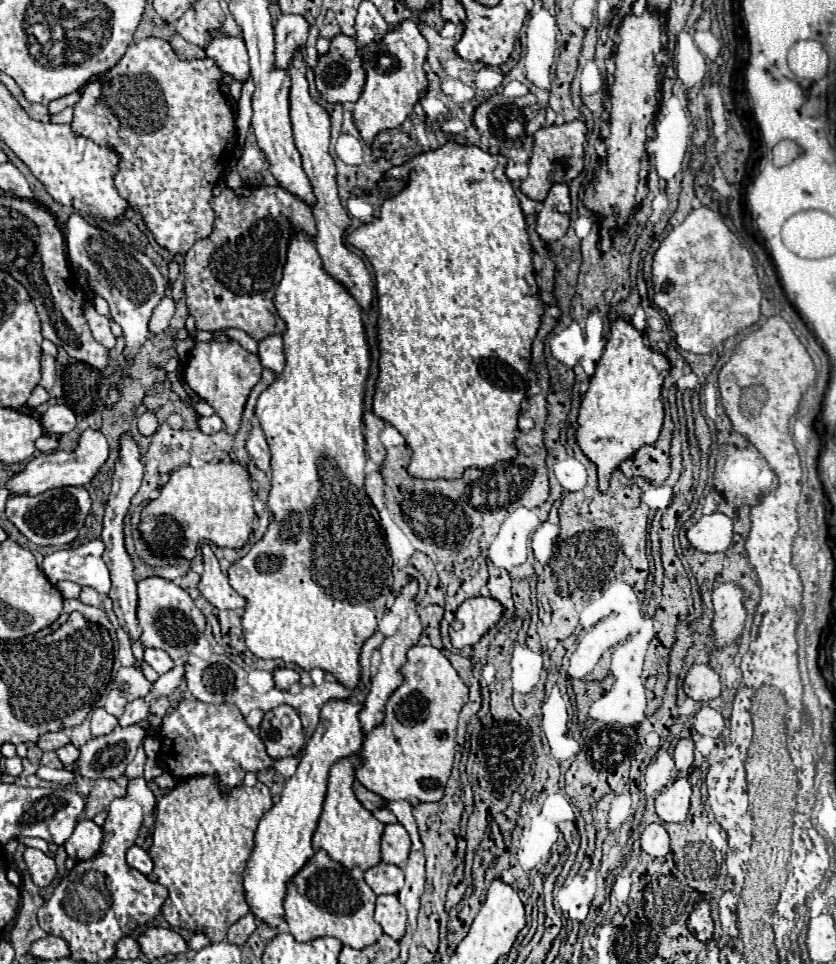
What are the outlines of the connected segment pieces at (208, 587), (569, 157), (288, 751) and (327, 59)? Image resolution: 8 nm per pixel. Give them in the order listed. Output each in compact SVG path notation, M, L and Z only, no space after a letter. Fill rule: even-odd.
M202 545L202 559L204 559L204 573L200 579L200 593L218 609L242 609L246 599L238 595L230 583L228 575L220 569L220 563L210 549L210 545Z
M576 119L570 123L562 123L562 125L550 125L550 127L542 127L536 135L534 135L534 149L532 149L532 157L528 161L528 177L522 181L520 189L524 195L528 195L530 199L536 201L544 201L548 191L552 189L552 185L556 183L570 183L574 177L578 177L584 169L584 141L586 141L586 123Z
M280 705L270 709L260 723L260 739L272 759L298 757L304 747L304 729L298 713L290 705ZM282 717L290 717L290 725L282 723Z
M344 33L332 37L330 51L326 55L318 57L318 65L314 69L314 75L316 75L316 89L320 91L324 101L328 101L328 103L346 103L346 101L354 103L360 97L362 87L366 83L366 71L362 67L362 57L360 57L356 39L348 37Z

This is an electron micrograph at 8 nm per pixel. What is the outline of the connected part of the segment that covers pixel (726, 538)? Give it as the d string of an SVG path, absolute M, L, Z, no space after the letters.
M710 513L702 515L690 529L688 529L688 541L694 549L704 551L704 553L718 553L726 551L728 545L732 543L732 517L724 513Z

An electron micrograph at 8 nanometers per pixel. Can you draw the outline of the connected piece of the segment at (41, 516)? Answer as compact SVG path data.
M58 487L34 497L10 495L6 503L6 517L36 545L66 545L78 537L90 507L92 499L84 487Z

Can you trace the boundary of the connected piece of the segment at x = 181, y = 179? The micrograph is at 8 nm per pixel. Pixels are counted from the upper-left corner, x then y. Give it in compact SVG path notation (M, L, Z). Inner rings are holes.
M150 37L150 39L142 39L142 41L136 41L128 47L128 51L124 53L124 57L104 75L100 75L98 79L90 81L84 89L82 89L82 97L80 101L74 105L74 121L72 121L72 131L76 135L84 135L84 137L90 137L94 143L98 145L112 145L116 149L116 153L120 155L120 171L116 175L116 189L120 191L120 197L124 197L132 209L140 211L142 219L146 221L146 225L150 227L150 231L154 233L156 241L166 247L170 253L186 253L198 239L202 237L208 237L210 231L212 231L212 225L214 225L214 211L210 207L210 199L212 199L212 189L218 185L218 181L222 179L230 159L232 159L232 153L234 153L234 147L236 147L236 125L234 125L234 117L232 117L232 109L224 97L224 93L220 91L220 79L222 79L222 73L220 69L216 69L216 63L206 57L206 59L192 59L192 61L184 61L184 59L178 59L178 55L174 53L172 45L164 39L156 39L156 37Z

